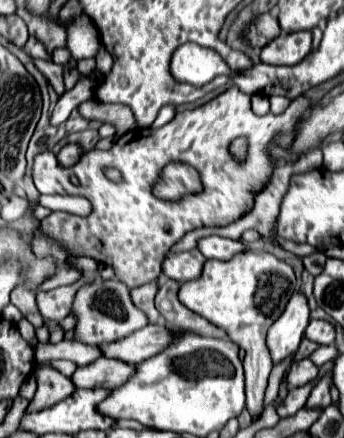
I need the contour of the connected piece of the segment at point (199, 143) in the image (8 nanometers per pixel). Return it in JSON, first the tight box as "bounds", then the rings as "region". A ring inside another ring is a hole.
{"bounds":[33,86,311,288],"region":[[[231,86],[207,104],[175,114],[175,118],[159,130],[137,128],[117,140],[109,150],[93,148],[85,152],[71,168],[63,170],[55,154],[43,150],[37,154],[33,164],[33,182],[37,190],[41,194],[83,196],[91,202],[93,210],[89,216],[51,212],[39,222],[39,228],[65,250],[91,256],[99,264],[111,266],[115,270],[115,278],[129,288],[147,284],[161,274],[165,254],[185,232],[199,226],[225,227],[241,216],[241,208],[249,204],[253,184],[261,184],[261,180],[265,180],[265,172],[269,172],[269,164],[265,164],[265,152],[261,152],[261,148],[265,148],[275,134],[293,130],[297,116],[301,116],[301,112],[311,104],[301,95],[293,99],[291,106],[279,116],[257,116],[249,108],[249,96]],[[105,168],[119,170],[121,180],[109,180],[105,176]],[[73,176],[77,178],[77,184],[71,182]]]}

